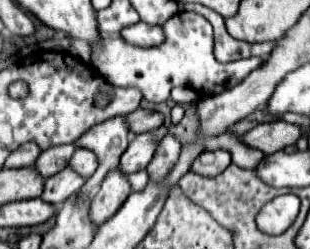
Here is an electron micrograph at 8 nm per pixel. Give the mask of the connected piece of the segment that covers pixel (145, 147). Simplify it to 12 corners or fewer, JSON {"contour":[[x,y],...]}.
{"contour":[[167,127],[137,135],[121,155],[119,171],[143,171]]}

